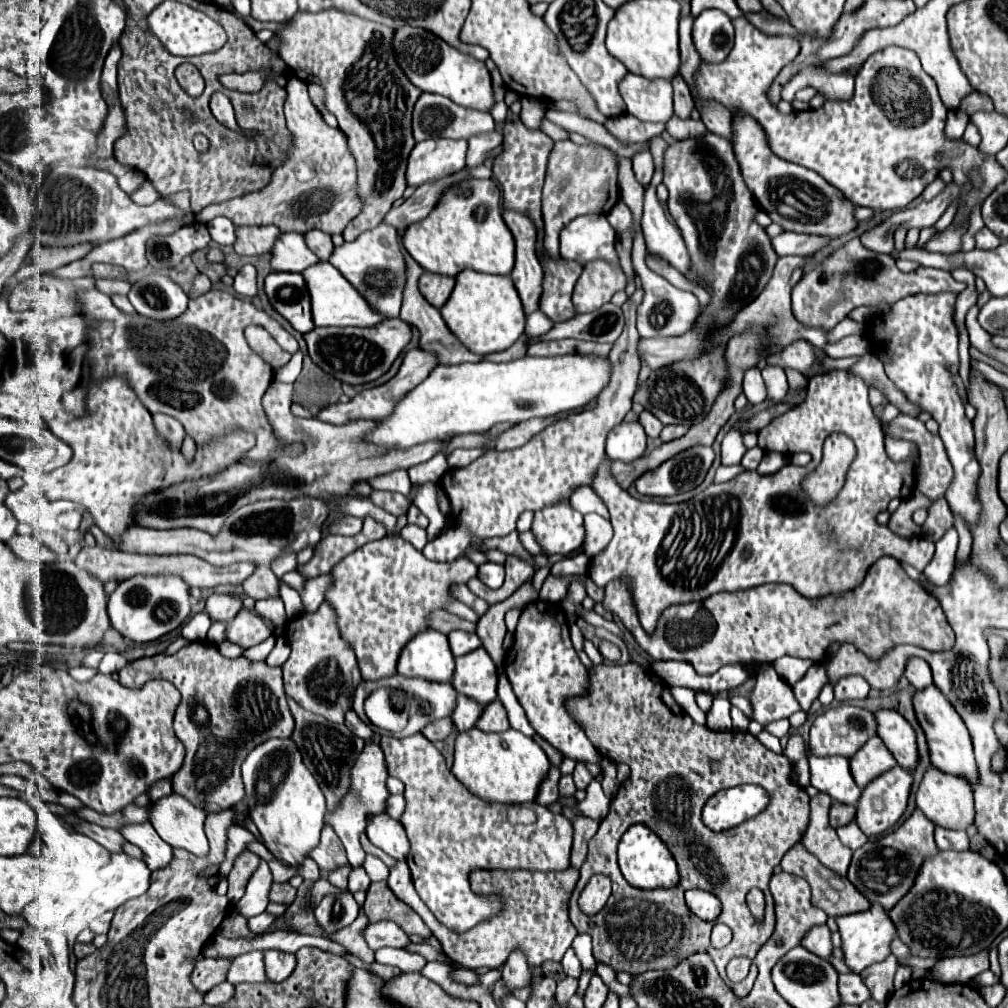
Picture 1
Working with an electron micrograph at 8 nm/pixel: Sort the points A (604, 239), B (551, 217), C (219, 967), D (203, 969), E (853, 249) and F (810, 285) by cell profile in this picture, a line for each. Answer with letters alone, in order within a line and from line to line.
A
B
C D
E F

